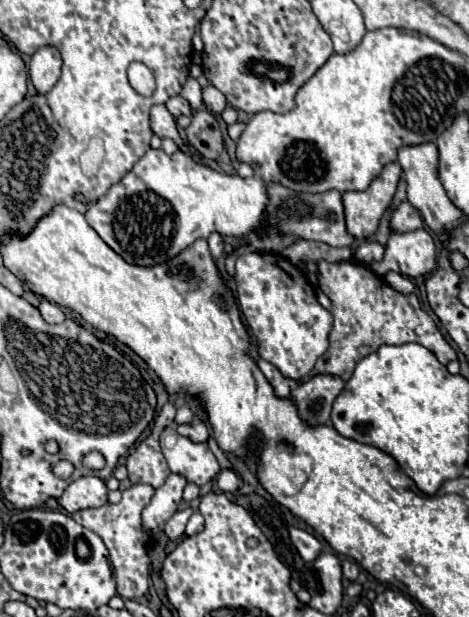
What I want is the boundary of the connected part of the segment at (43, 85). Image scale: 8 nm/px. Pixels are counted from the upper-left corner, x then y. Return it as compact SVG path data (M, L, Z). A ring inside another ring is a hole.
M40 47L30 61L30 79L34 83L34 87L38 89L38 93L48 93L58 77L60 77L60 67L62 67L62 57L60 51L56 47Z

